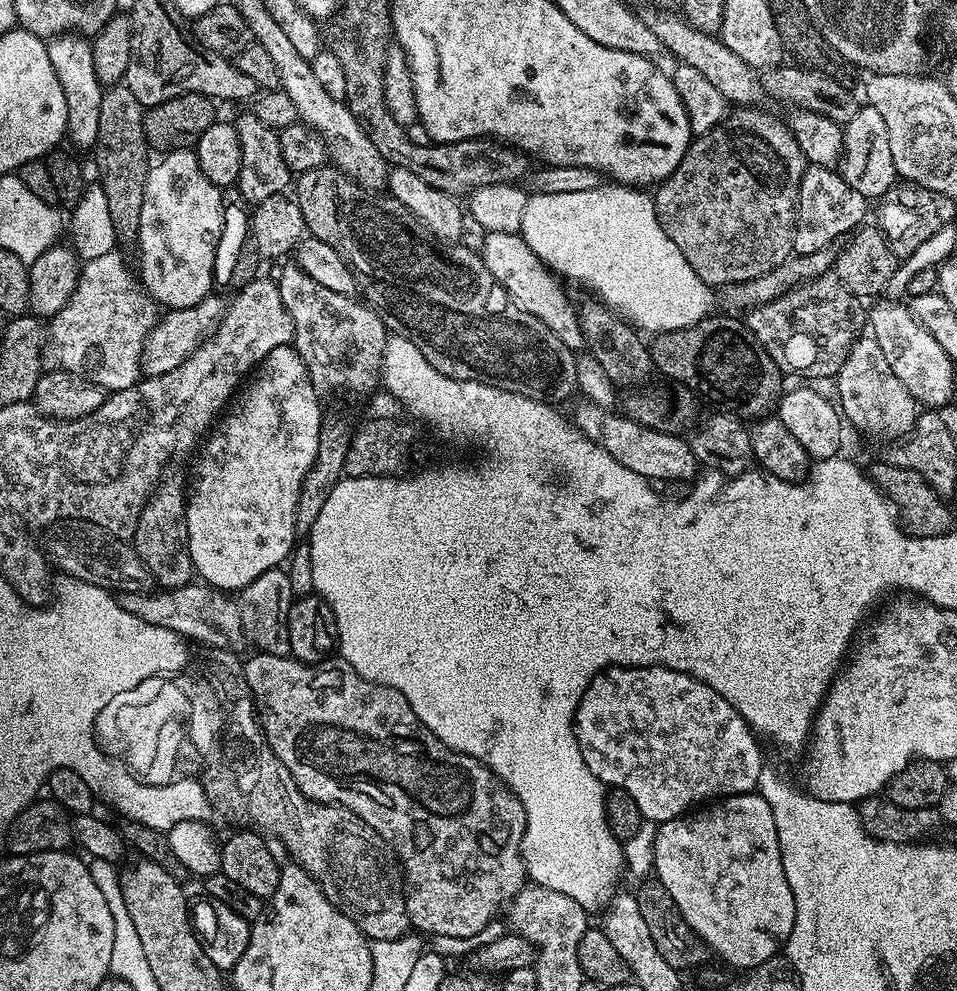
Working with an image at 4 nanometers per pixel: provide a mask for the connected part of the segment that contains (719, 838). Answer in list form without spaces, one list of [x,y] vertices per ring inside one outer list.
[[[759,791],[747,792],[741,796],[723,797],[691,814],[679,816],[659,825],[652,847],[652,866],[655,879],[659,880],[662,886],[666,886],[666,890],[670,890],[670,898],[674,898],[674,902],[678,902],[678,910],[682,910],[682,918],[686,918],[686,922],[694,929],[696,935],[700,936],[709,949],[715,955],[717,952],[726,963],[733,964],[734,967],[740,968],[739,970],[757,968],[771,956],[777,955],[787,945],[796,913],[794,894],[790,894],[790,882],[786,882],[786,870],[782,870],[782,858],[778,846],[778,826],[774,826],[774,810],[770,810],[770,802],[766,802],[766,798],[762,798]]]

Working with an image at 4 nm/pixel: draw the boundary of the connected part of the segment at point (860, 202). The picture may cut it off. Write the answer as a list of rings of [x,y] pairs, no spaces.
[[[817,164],[805,167],[796,203],[796,229],[792,235],[792,251],[797,256],[814,254],[823,248],[832,248],[835,240],[847,237],[853,230],[865,223],[864,215],[870,208],[870,201],[850,182],[840,177],[839,171],[823,168]]]

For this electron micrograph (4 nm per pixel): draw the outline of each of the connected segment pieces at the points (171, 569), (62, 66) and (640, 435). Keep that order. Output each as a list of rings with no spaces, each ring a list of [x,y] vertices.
[[[161,479],[155,492],[148,497],[146,506],[138,518],[134,547],[140,561],[148,568],[149,577],[157,580],[164,590],[180,588],[194,580],[194,569],[190,558],[188,531],[186,530],[186,492],[176,480]]]
[[[65,32],[51,37],[47,46],[54,74],[58,74],[58,86],[62,86],[62,95],[66,98],[67,139],[72,139],[80,148],[91,149],[98,138],[98,110],[105,90],[105,85],[98,82],[98,74],[94,74],[92,40],[83,34]]]
[[[580,402],[574,423],[581,434],[600,444],[615,460],[622,462],[626,470],[634,470],[634,474],[644,477],[645,481],[697,479],[698,463],[694,450],[683,435],[643,428],[627,416],[591,402]]]

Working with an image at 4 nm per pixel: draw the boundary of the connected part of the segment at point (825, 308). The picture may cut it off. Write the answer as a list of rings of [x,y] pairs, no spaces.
[[[835,274],[816,276],[747,313],[746,323],[781,372],[835,377],[850,346],[866,328],[866,308]]]

